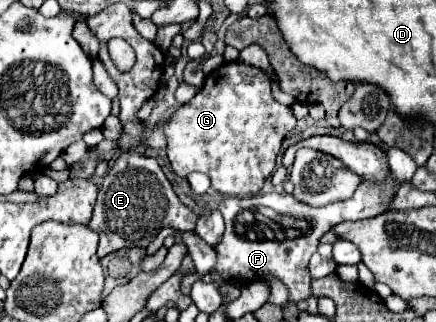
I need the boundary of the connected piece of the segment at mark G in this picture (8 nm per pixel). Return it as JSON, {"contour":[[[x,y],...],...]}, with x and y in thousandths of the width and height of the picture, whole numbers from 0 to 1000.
{"contour":[[[532,189],[505,202],[495,220],[486,220],[468,270],[450,289],[450,301],[408,332],[376,382],[376,419],[385,438],[385,475],[390,475],[390,512],[404,543],[427,550],[431,537],[459,531],[472,537],[486,556],[486,581],[505,593],[509,606],[537,606],[537,612],[569,612],[587,606],[606,562],[624,550],[633,481],[647,457],[647,432],[661,407],[670,407],[679,388],[679,363],[670,357],[670,339],[656,326],[642,326],[624,289],[619,289],[619,245],[610,227],[592,208]]]}

